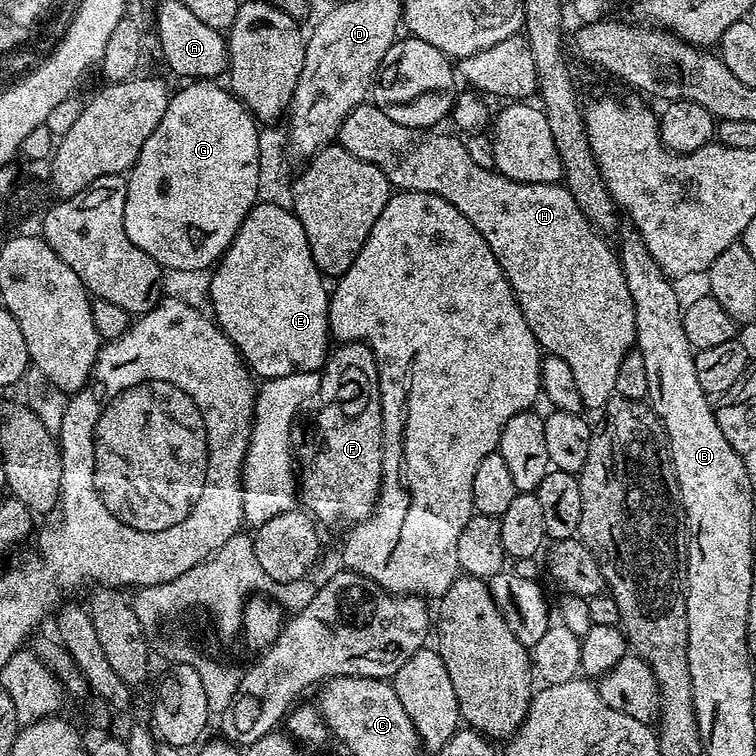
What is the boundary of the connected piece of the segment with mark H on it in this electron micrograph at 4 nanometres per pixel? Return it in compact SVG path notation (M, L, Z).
M365 102L346 114L340 127L338 142L343 148L350 150L354 158L362 158L362 162L378 166L382 174L386 174L393 189L439 194L446 198L446 202L450 202L450 206L466 214L474 230L478 230L478 234L486 238L486 246L490 246L494 258L498 258L498 266L502 266L514 290L526 318L526 326L530 326L541 349L562 358L562 362L570 366L570 374L574 374L574 383L578 385L578 394L585 409L603 409L616 395L618 366L622 366L622 358L633 351L636 342L634 302L622 274L617 249L613 245L611 248L608 245L611 243L593 228L563 183L514 182L498 171L470 162L464 140L461 137L447 136L440 131L402 126L388 118L378 105Z

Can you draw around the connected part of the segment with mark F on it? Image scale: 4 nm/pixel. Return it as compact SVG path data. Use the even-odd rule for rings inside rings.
M340 342L329 351L320 372L319 400L316 449L304 465L299 465L298 496L312 519L321 525L351 526L372 513L382 478L382 402L376 359L368 344Z

